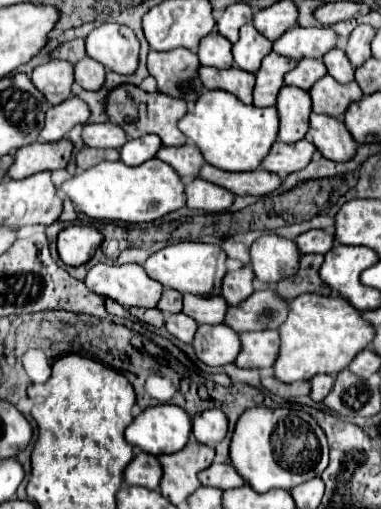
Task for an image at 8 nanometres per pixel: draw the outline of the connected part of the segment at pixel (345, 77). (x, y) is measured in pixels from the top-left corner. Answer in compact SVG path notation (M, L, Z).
M331 49L329 53L323 55L323 63L327 67L327 73L331 77L335 77L339 83L349 83L353 81L353 65L349 63L347 55L341 49Z

